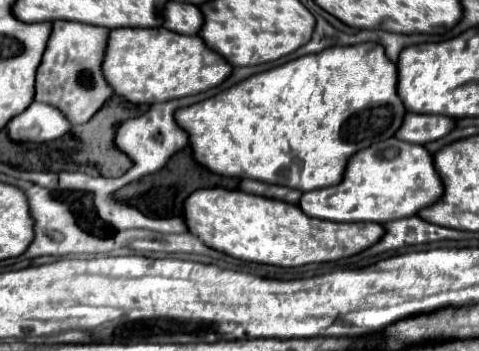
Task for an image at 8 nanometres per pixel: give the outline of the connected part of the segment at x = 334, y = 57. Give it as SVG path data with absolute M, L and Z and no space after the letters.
M362 43L362 45L352 45L352 47L328 47L320 53L314 55L304 55L298 59L292 59L284 65L272 67L268 71L256 73L236 85L232 85L230 89L178 109L178 125L180 129L184 129L188 133L188 141L190 141L190 149L192 149L192 157L206 169L210 169L212 173L224 175L224 177L240 177L240 179L256 179L256 181L264 181L264 183L272 183L272 185L284 185L284 187L292 187L298 191L314 191L314 189L322 189L322 187L330 187L330 185L338 185L344 177L344 169L346 163L350 159L350 155L354 155L356 151L370 147L372 143L378 143L380 139L388 139L394 137L394 133L398 131L402 119L406 115L406 109L402 105L402 101L396 95L396 65L392 61L388 61L388 57L384 55L382 45L378 43Z

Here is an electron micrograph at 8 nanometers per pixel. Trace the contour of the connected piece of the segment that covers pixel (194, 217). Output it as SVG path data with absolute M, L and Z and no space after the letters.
M222 187L194 191L184 201L182 217L186 229L206 247L242 261L278 267L338 261L370 247L370 243L376 243L378 235L382 233L382 225L378 223L330 223L310 219L292 203Z

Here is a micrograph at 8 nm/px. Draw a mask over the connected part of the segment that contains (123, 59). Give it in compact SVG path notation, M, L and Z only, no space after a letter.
M156 27L156 29L112 29L108 35L106 49L104 49L104 63L102 65L104 65L102 67L104 79L108 81L112 91L116 95L124 97L126 101L134 103L134 105L144 105L144 103L152 105L152 103L162 103L162 101L202 93L206 89L220 85L232 71L230 63L224 63L224 59L220 55L214 55L214 51L210 51L202 43L202 39L198 39L198 35L194 35L194 37L178 35L174 31L166 31L164 27Z

